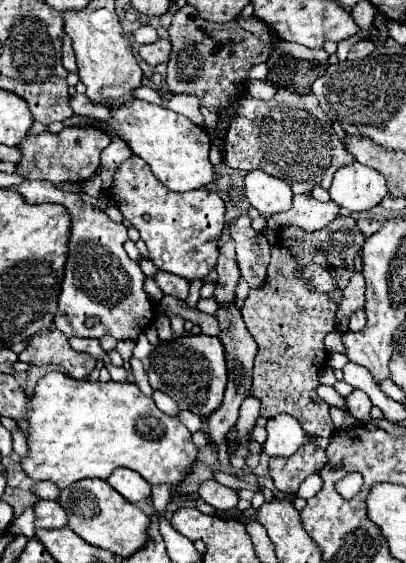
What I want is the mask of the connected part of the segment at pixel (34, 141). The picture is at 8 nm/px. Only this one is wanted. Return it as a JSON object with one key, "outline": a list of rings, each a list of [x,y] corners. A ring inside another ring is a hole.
{"outline":[[[98,126],[88,128],[64,128],[58,134],[42,132],[38,136],[28,136],[20,142],[22,160],[16,166],[16,174],[26,180],[48,180],[52,184],[58,182],[84,182],[92,178],[100,166],[100,152],[112,142],[112,138]]]}

